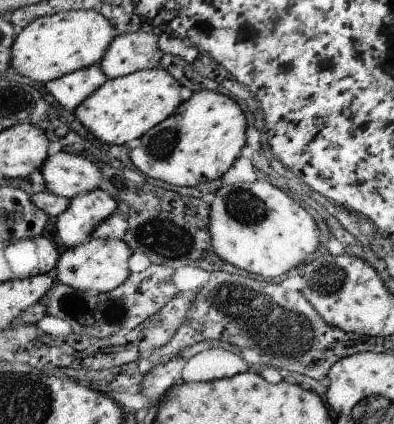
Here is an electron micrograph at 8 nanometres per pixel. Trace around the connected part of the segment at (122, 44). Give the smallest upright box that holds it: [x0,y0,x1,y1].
[98,30,162,80]

